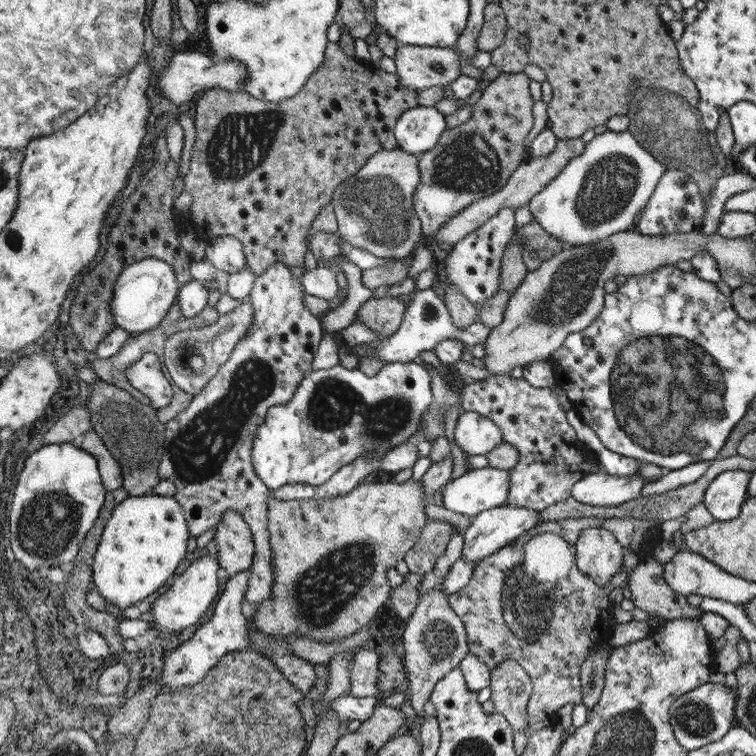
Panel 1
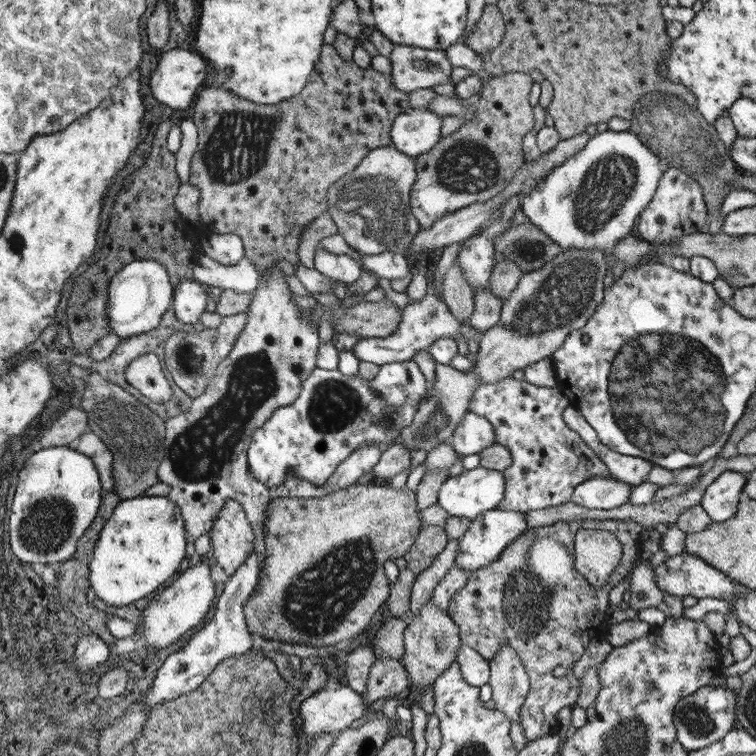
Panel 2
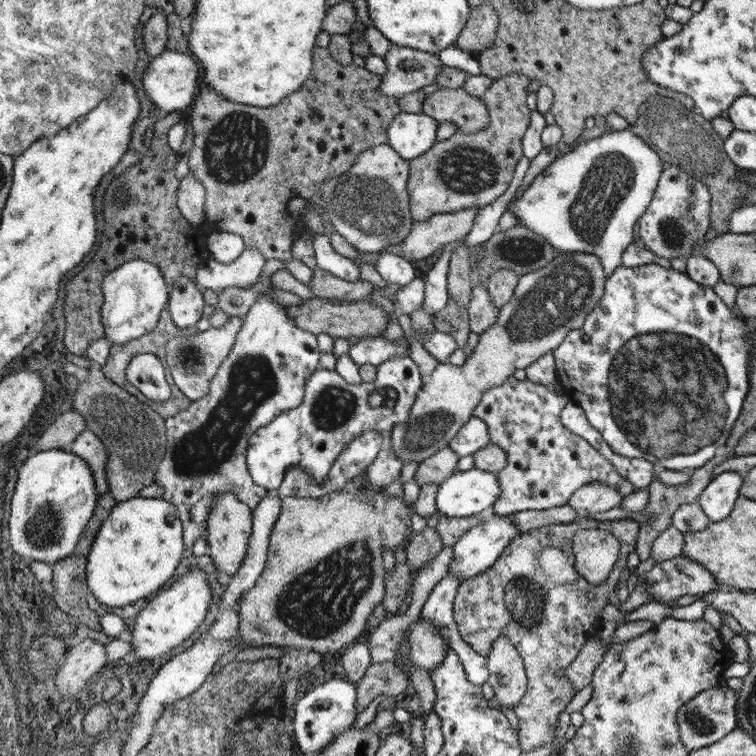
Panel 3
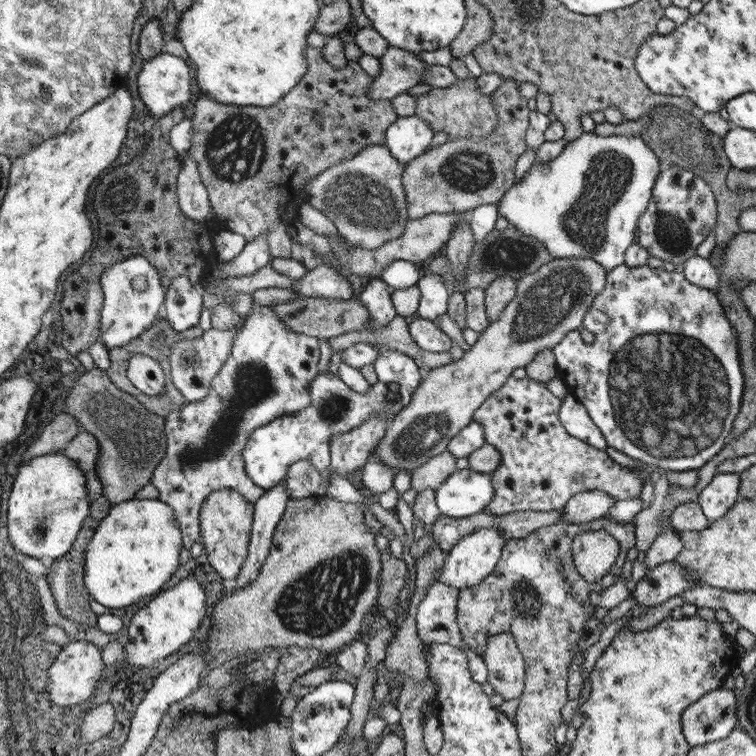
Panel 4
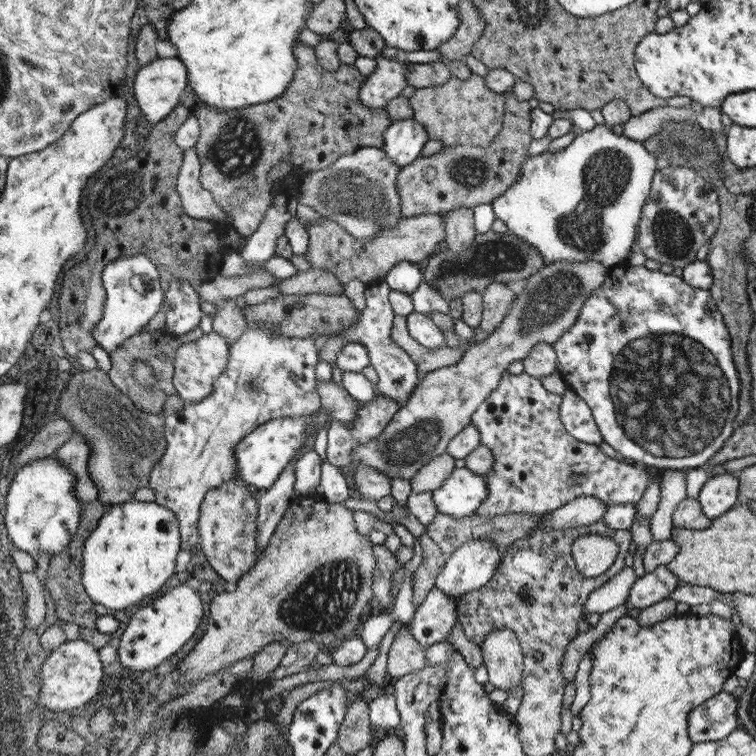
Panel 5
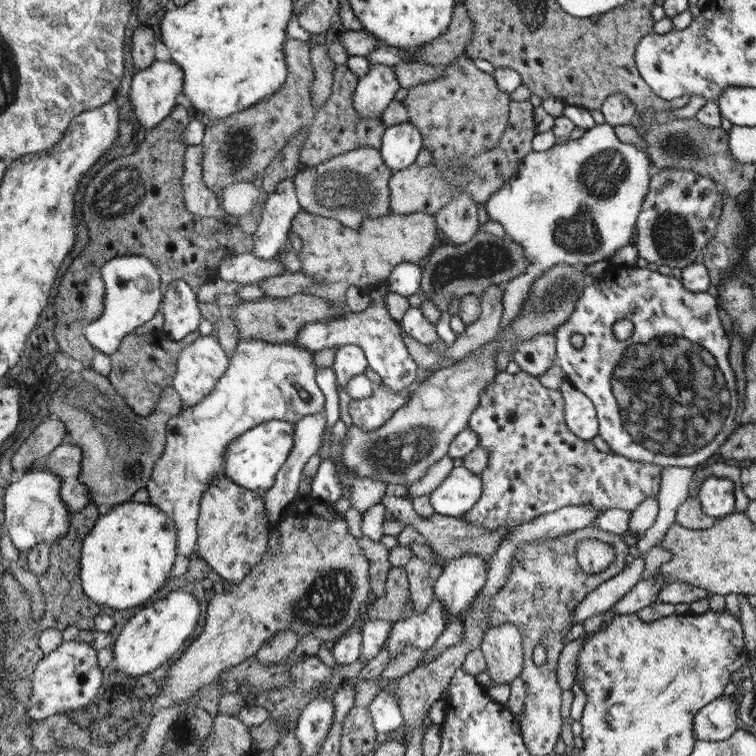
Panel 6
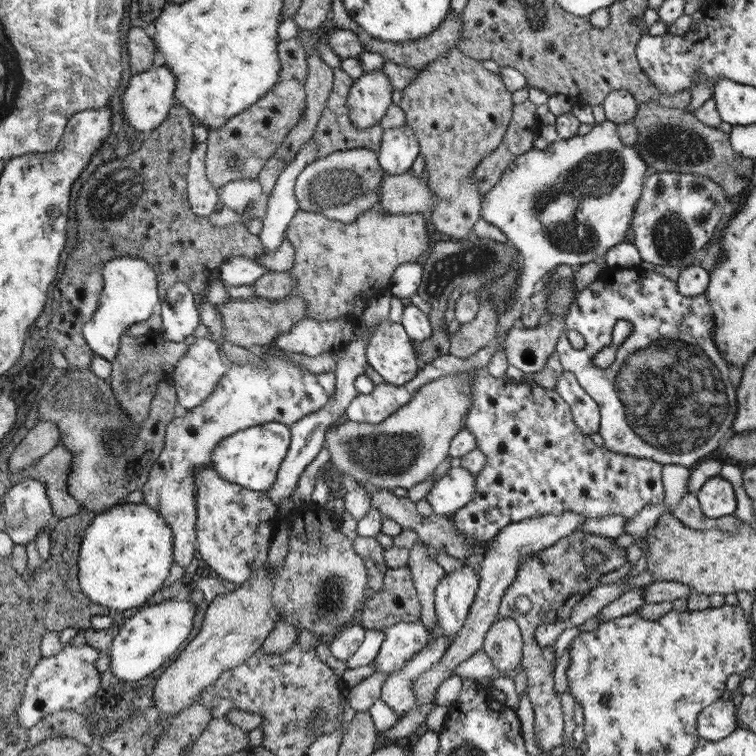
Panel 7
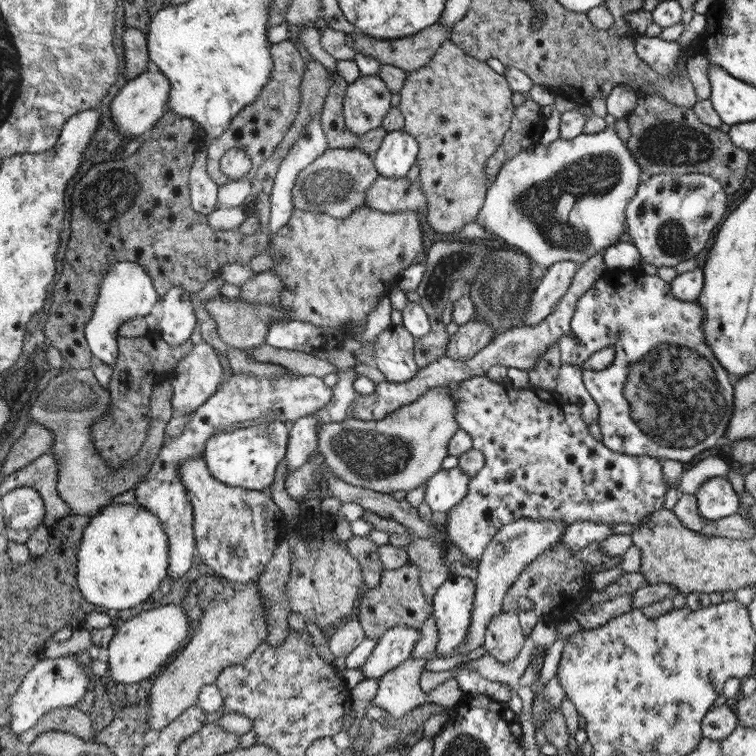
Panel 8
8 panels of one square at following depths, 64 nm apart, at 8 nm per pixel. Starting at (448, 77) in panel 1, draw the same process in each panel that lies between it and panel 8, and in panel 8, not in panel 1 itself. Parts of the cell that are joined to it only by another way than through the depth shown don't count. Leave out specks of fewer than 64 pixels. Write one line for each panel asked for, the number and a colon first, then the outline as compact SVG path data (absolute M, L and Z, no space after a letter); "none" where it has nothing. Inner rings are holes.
2: M395 46L389 54L391 62L391 80L401 92L427 90L437 84L451 82L453 66L447 60L445 50L413 48L413 46Z
3: M391 46L383 56L387 72L381 76L381 90L391 96L411 94L423 86L435 84L443 72L439 54L431 54L405 46Z
4: M389 46L385 54L379 56L379 64L381 72L369 88L369 96L373 100L393 100L395 96L407 94L409 88L425 84L425 76L429 72L429 66L419 54L395 46Z
5: M383 54L375 58L375 64L375 72L367 76L367 82L361 86L361 100L369 108L383 108L395 100L405 86L409 86L407 74L413 64L385 58Z
6: M373 64L369 72L363 78L359 78L359 84L353 96L355 110L361 116L377 118L395 100L395 92L399 88L401 88L399 78L395 76L393 66Z
7: M383 68L365 72L351 86L351 96L347 100L353 124L357 128L369 128L373 124L381 124L381 118L393 104L391 102L393 92L395 88L389 76L383 74Z
8: M379 74L361 76L347 86L347 98L343 100L347 128L355 134L371 132L383 124L383 116L391 108L391 90Z

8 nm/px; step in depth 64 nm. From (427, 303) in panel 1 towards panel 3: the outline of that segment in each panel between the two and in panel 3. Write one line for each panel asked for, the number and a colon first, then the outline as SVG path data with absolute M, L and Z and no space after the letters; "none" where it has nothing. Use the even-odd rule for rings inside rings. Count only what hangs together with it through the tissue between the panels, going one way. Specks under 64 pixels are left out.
2: M429 290L421 300L415 300L415 302L411 302L409 306L405 306L405 310L401 312L399 328L397 328L391 336L387 336L387 338L383 338L383 340L379 340L379 338L367 338L367 340L365 340L365 338L363 338L363 340L359 340L351 350L353 350L353 354L359 358L359 362L365 360L365 362L375 362L375 364L383 366L383 364L413 360L419 350L427 350L435 340L439 340L439 338L449 338L449 340L455 342L459 334L465 338L465 342L469 342L469 338L481 338L481 336L483 336L483 332L481 332L479 328L475 328L475 326L471 326L471 324L459 324L459 322L449 314L447 304L445 304L439 296L435 296L435 294Z
3: M421 304L419 308L415 308L413 312L407 314L409 324L411 324L409 334L401 334L395 340L391 340L391 338L359 338L357 344L351 344L347 354L353 358L353 362L357 362L357 366L361 366L361 364L379 366L387 360L409 356L411 338L419 340L423 346L423 338L437 332L433 326L437 312L439 310L433 310L425 304Z

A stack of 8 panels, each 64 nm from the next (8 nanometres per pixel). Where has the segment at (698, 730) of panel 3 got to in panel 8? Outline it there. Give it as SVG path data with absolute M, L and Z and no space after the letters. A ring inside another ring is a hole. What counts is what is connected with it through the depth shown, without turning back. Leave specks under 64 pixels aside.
M727 702L723 706L709 708L709 712L701 722L701 732L703 732L703 738L707 740L723 740L737 728L737 724L739 724L737 714L731 712Z

